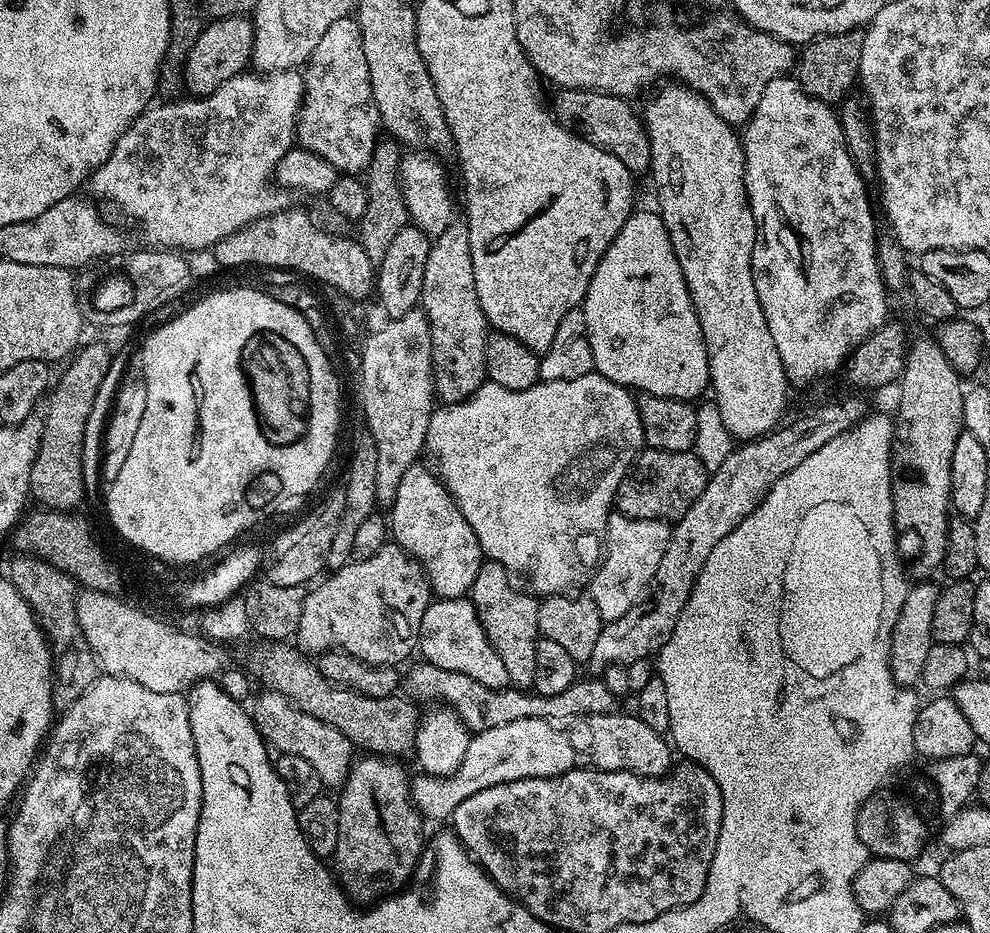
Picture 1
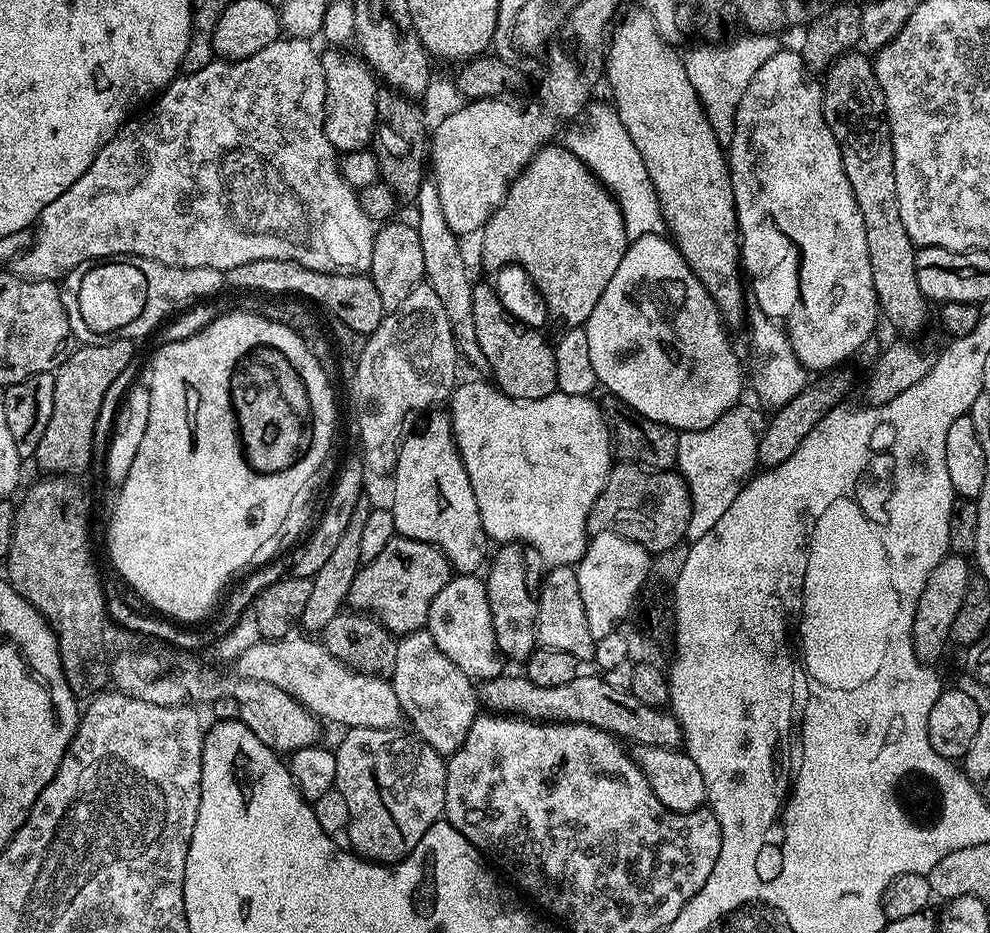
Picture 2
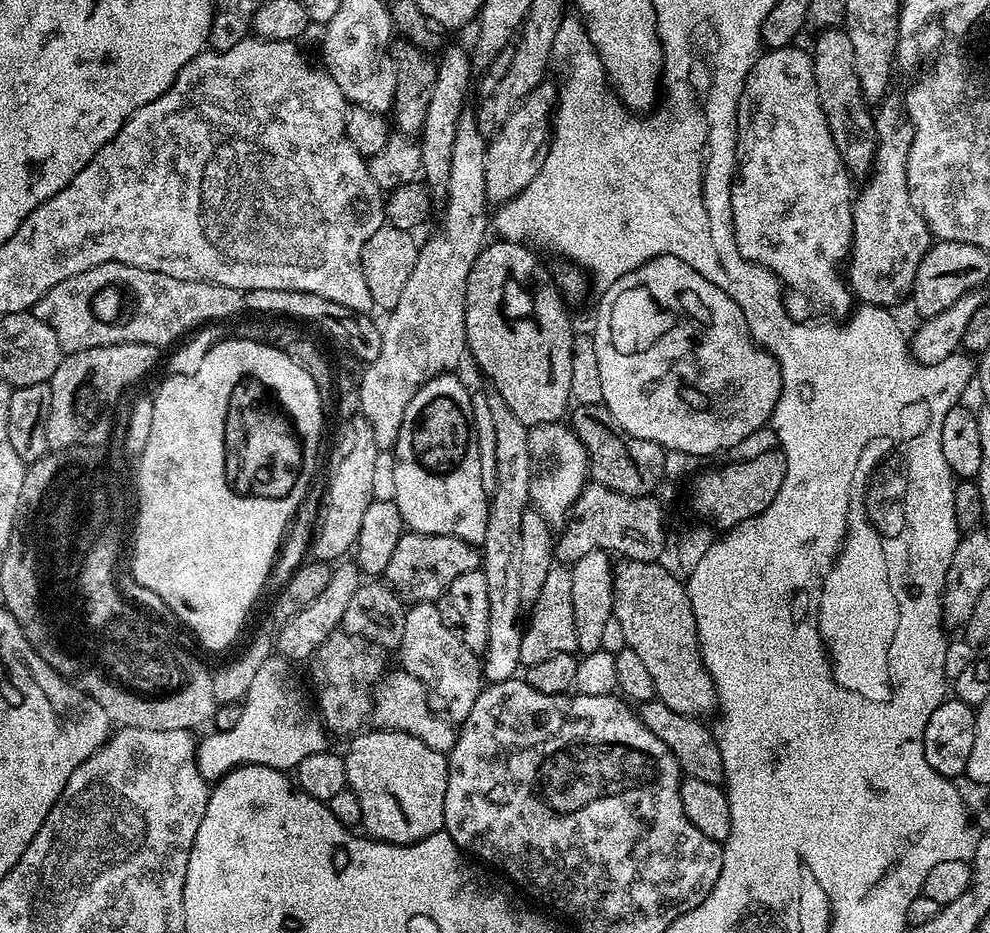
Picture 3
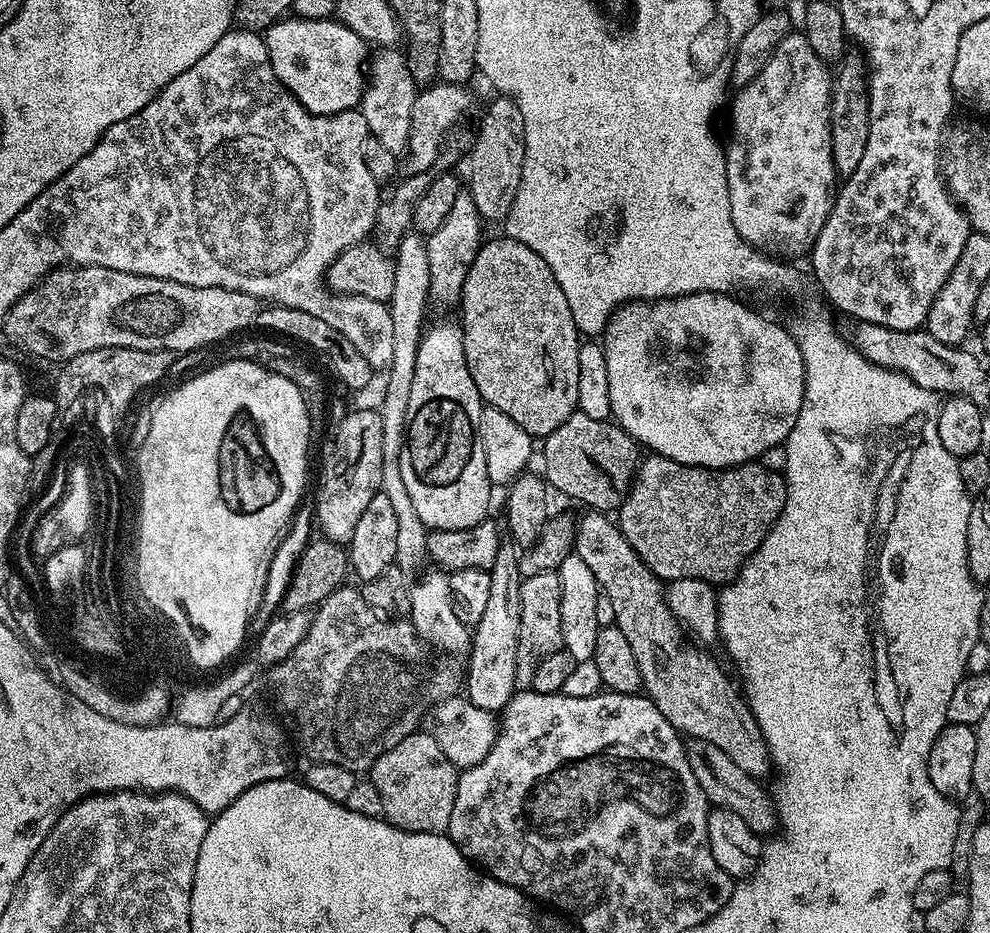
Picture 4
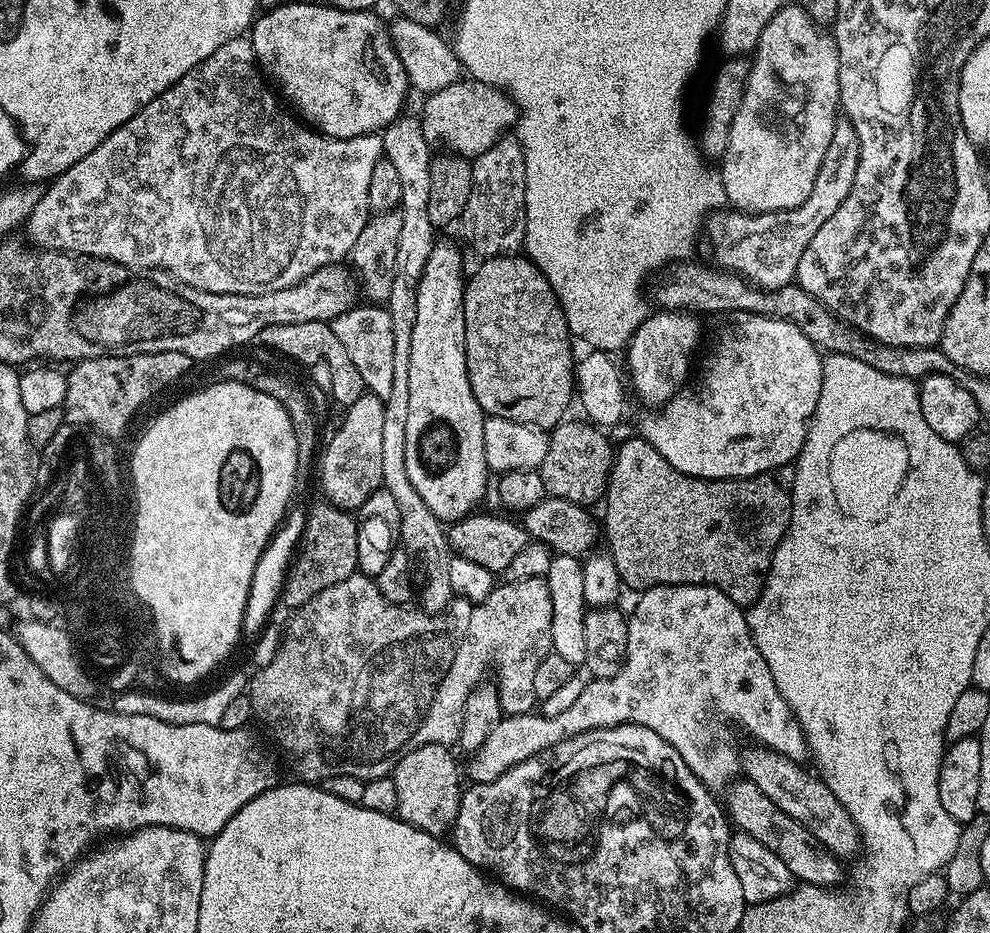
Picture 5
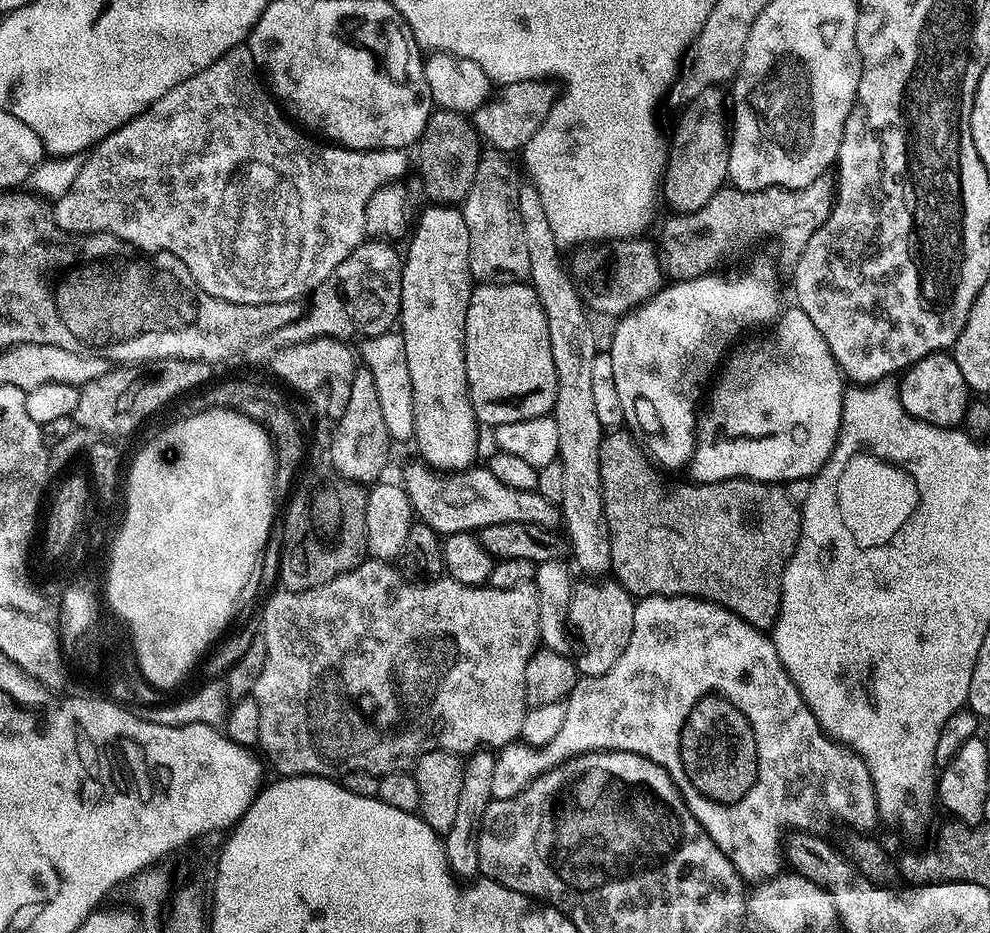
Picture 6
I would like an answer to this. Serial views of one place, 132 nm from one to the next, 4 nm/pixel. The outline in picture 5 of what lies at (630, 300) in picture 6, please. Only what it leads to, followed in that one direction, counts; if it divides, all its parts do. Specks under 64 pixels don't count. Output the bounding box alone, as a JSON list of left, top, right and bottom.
[651,263,958,382]

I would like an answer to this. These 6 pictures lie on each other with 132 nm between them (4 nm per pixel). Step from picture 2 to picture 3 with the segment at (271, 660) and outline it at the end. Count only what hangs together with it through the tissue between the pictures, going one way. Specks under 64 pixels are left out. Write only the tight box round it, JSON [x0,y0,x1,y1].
[371,670,457,754]

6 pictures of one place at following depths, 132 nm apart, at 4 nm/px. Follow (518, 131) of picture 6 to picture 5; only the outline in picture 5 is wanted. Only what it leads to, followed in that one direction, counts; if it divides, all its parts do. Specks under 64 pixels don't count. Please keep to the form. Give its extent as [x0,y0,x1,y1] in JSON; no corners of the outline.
[419,78,518,158]

